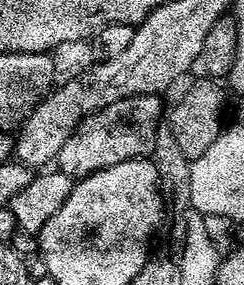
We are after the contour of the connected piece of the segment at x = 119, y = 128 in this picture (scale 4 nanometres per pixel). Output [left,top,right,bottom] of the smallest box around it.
[57,94,165,177]

